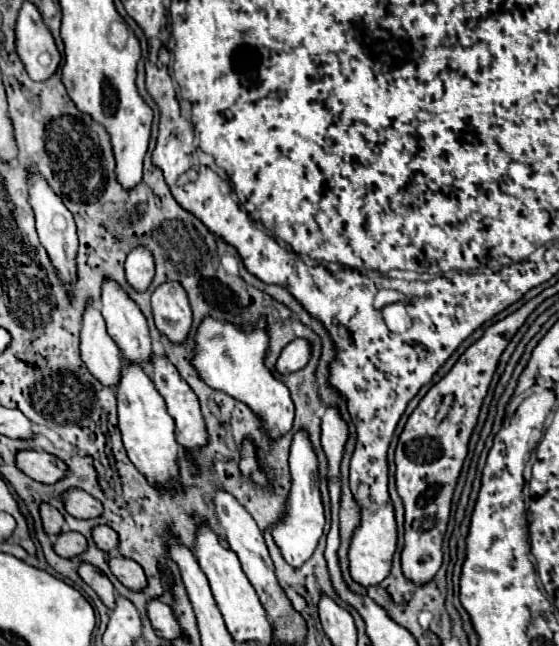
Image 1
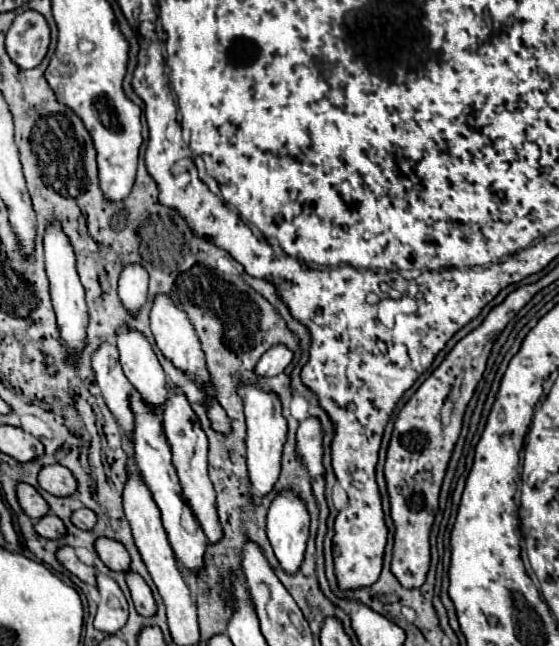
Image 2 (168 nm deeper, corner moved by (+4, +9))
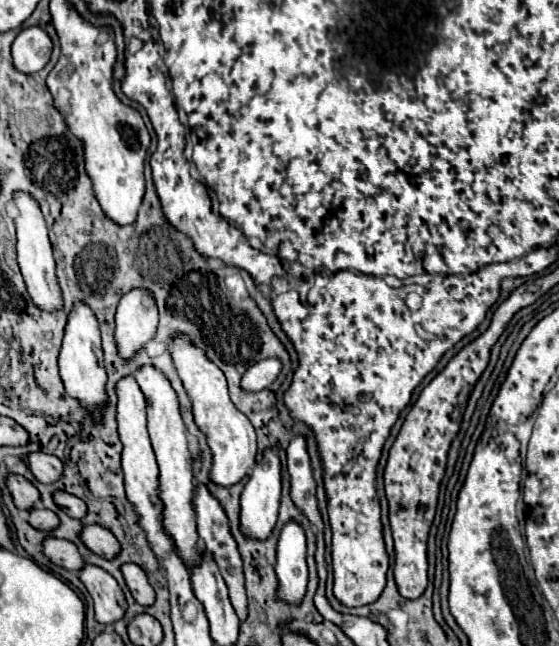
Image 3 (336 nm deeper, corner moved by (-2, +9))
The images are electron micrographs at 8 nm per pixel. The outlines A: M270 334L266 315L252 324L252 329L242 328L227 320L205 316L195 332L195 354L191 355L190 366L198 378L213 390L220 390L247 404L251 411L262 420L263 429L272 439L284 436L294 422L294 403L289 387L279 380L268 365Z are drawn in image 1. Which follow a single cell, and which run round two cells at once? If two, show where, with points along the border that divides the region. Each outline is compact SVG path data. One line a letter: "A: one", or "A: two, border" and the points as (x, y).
A: one

